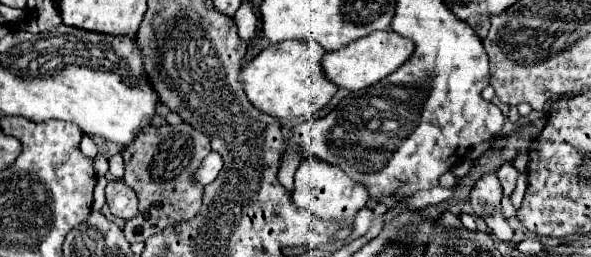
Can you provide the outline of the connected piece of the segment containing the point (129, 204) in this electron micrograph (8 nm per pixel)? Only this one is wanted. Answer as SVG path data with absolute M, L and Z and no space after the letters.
M109 180L107 184L107 206L113 216L129 220L137 212L135 192L121 180Z

